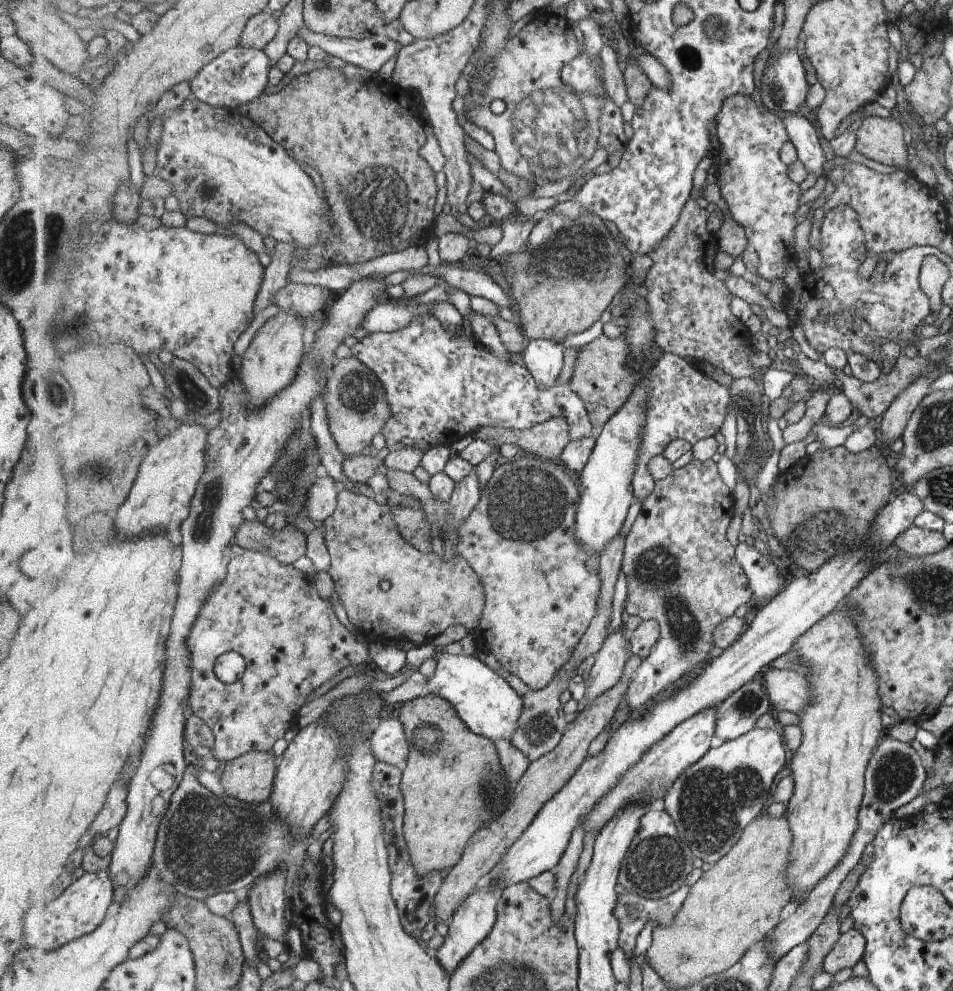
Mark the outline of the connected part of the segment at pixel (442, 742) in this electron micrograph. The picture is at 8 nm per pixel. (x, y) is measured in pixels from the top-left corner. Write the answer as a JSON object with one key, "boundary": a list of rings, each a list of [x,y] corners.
{"boundary":[[[427,693],[425,696],[406,702],[400,710],[399,720],[404,724],[406,737],[411,744],[410,757],[402,771],[402,791],[406,798],[404,834],[413,868],[422,877],[433,870],[452,869],[459,863],[471,836],[504,811],[503,807],[507,805],[512,787],[501,771],[502,764],[497,743],[473,732],[459,716],[457,709],[442,696]]]}

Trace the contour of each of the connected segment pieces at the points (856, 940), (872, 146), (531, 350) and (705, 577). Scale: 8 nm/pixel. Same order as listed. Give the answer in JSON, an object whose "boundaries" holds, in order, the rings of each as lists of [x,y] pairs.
{"boundaries":[[[[852,928],[840,936],[833,950],[826,956],[824,971],[834,975],[845,968],[855,968],[866,954],[866,936]]],[[[865,117],[856,130],[856,150],[866,158],[887,166],[907,166],[909,156],[903,143],[906,128],[895,119]]],[[[530,339],[520,360],[531,371],[539,387],[553,387],[563,368],[563,344],[553,339]]],[[[692,459],[684,467],[675,469],[667,478],[657,482],[652,494],[642,503],[641,510],[626,536],[624,561],[622,562],[622,572],[625,574],[625,578],[628,582],[628,597],[626,600],[625,614],[637,614],[643,620],[657,619],[662,626],[662,635],[659,637],[657,644],[651,649],[650,655],[643,659],[635,679],[628,688],[627,702],[629,703],[631,714],[647,710],[647,706],[649,706],[655,698],[659,698],[659,696],[661,696],[663,692],[667,692],[667,690],[671,692],[671,686],[673,686],[677,680],[681,680],[683,676],[689,676],[693,670],[695,670],[695,674],[697,674],[697,670],[701,672],[702,668],[710,662],[710,660],[707,659],[707,656],[709,656],[711,648],[715,646],[714,632],[717,630],[719,624],[725,619],[732,617],[733,614],[737,612],[739,606],[743,606],[743,604],[751,604],[751,596],[754,596],[753,589],[750,587],[750,582],[747,578],[746,572],[743,570],[743,567],[739,562],[737,562],[737,558],[735,558],[735,546],[727,540],[727,528],[729,528],[731,518],[733,518],[735,512],[733,502],[735,502],[733,490],[730,486],[725,484],[721,473],[717,470],[715,460],[709,459],[703,462],[697,459]]]]}

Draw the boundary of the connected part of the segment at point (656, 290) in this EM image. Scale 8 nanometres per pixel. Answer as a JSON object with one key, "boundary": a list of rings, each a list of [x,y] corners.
{"boundary":[[[707,156],[695,171],[693,194],[679,222],[655,250],[646,254],[653,264],[641,284],[647,290],[645,297],[656,326],[655,342],[665,353],[692,358],[696,364],[709,363],[733,379],[759,378],[768,368],[761,365],[755,367],[755,362],[752,362],[754,348],[751,332],[732,311],[734,295],[727,286],[724,274],[712,264],[713,257],[719,251],[717,235],[707,230],[710,213],[697,202],[703,198],[709,184],[709,172],[715,163],[715,157]]]}

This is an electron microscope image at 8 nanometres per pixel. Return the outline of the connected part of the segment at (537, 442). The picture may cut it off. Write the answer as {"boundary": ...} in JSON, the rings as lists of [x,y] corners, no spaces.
{"boundary":[[[565,417],[552,418],[530,429],[491,430],[492,445],[515,444],[520,452],[555,462],[559,462],[570,442],[570,426]]]}

